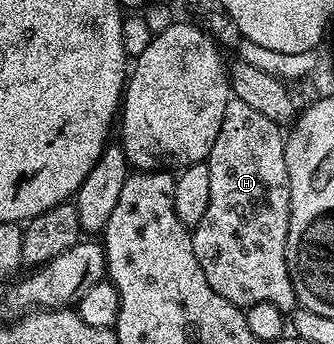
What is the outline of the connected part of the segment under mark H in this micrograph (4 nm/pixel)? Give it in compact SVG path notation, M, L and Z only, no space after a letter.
M231 99L224 111L224 123L220 123L220 135L216 135L216 143L212 143L212 151L204 162L208 167L210 194L208 195L208 211L204 211L204 219L200 219L200 223L193 226L192 229L194 254L200 263L200 271L204 271L204 279L208 279L212 291L216 291L216 295L224 295L224 299L228 299L233 305L239 307L249 307L256 303L272 303L283 311L290 311L296 305L292 279L286 262L286 240L288 239L288 223L290 222L290 184L288 183L288 167L284 163L285 150L284 133L280 126L272 123L272 119L260 115L260 111L248 107L248 103L240 103Z

